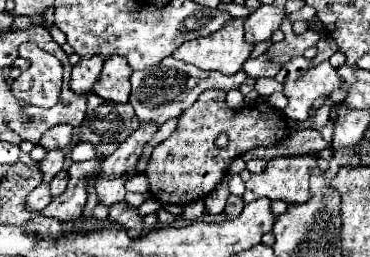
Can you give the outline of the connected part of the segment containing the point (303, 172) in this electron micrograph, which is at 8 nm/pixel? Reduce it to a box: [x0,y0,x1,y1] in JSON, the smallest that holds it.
[243,155,319,203]

